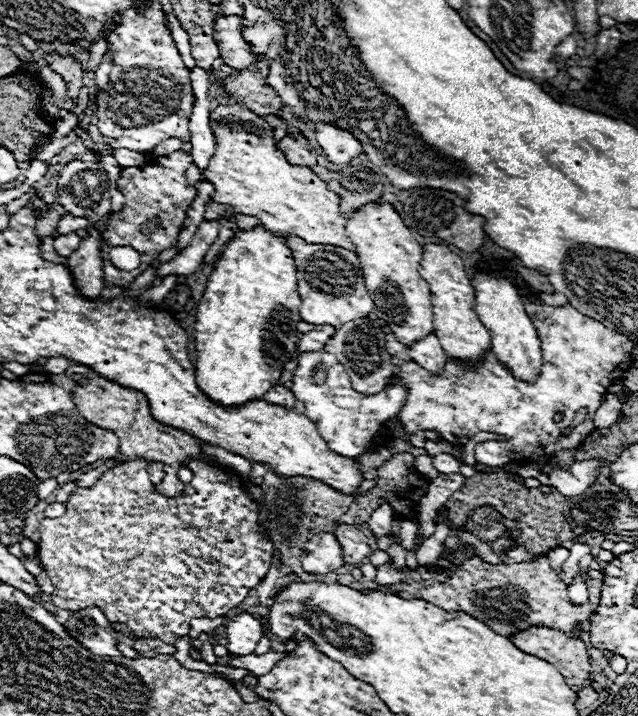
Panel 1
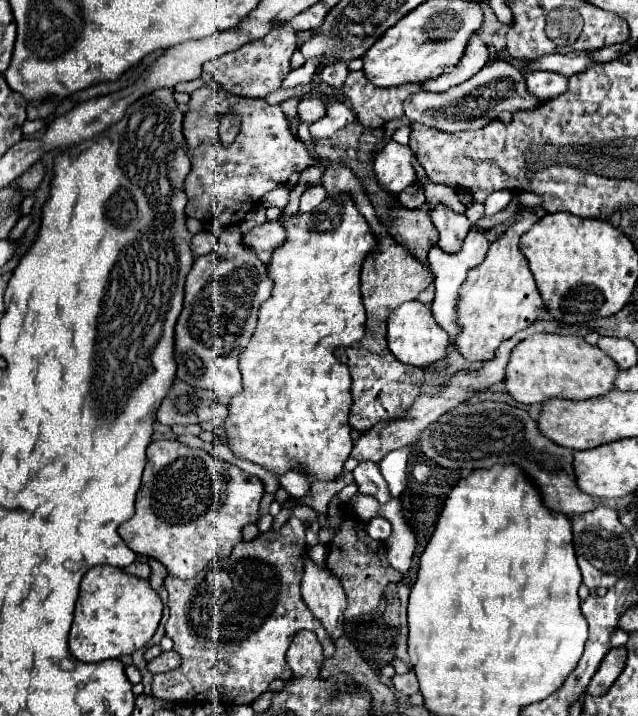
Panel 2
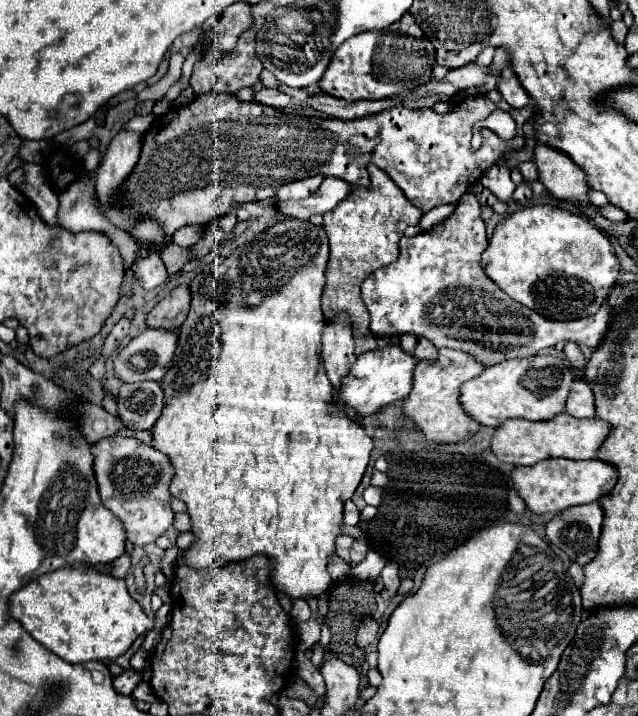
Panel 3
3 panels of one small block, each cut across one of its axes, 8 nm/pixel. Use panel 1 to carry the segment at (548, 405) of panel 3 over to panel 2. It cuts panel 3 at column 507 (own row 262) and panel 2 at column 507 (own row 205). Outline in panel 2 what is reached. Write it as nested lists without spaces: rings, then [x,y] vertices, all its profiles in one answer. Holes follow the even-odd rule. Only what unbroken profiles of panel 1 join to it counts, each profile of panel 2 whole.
[[[534,334],[512,350],[504,384],[512,398],[520,404],[546,402],[550,398],[588,400],[614,390],[618,372],[620,368],[610,356],[580,336]]]

